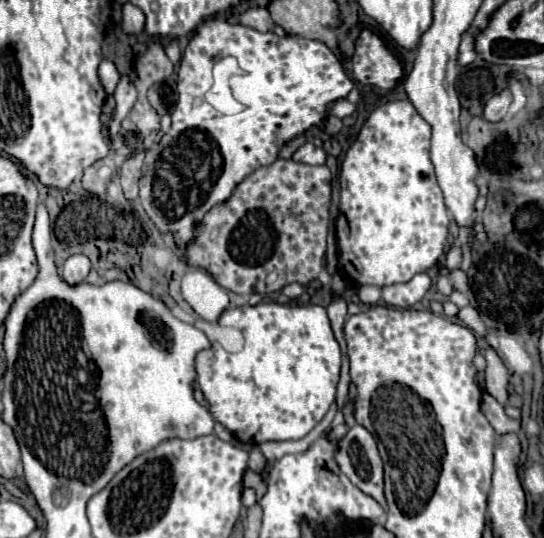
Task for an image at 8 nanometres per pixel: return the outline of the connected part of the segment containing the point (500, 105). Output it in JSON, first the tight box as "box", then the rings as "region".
{"box":[483,91,511,123],"region":[[[503,91],[501,95],[495,95],[493,99],[487,101],[487,105],[485,105],[485,109],[483,109],[483,119],[485,119],[485,121],[491,121],[491,123],[501,121],[501,119],[505,117],[505,113],[507,113],[509,103],[511,103],[511,93],[509,93],[509,91]]]}

